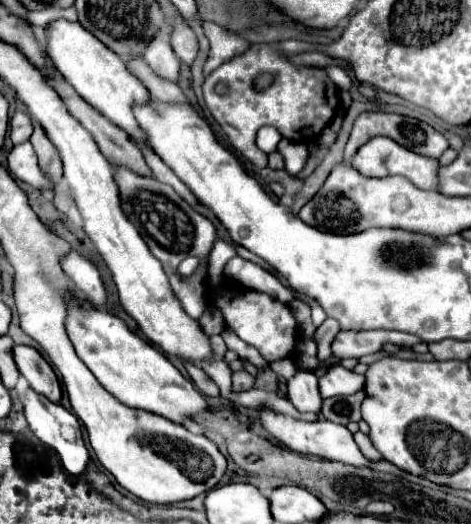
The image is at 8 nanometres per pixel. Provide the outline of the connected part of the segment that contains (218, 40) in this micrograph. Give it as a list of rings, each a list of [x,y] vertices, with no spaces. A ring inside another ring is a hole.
[[[202,22],[204,26],[204,32],[210,40],[210,56],[208,56],[208,62],[204,64],[204,76],[208,76],[214,68],[218,68],[222,62],[230,60],[232,56],[244,52],[250,44],[238,36],[230,36],[226,30],[222,30],[220,26],[212,24],[212,22]]]

